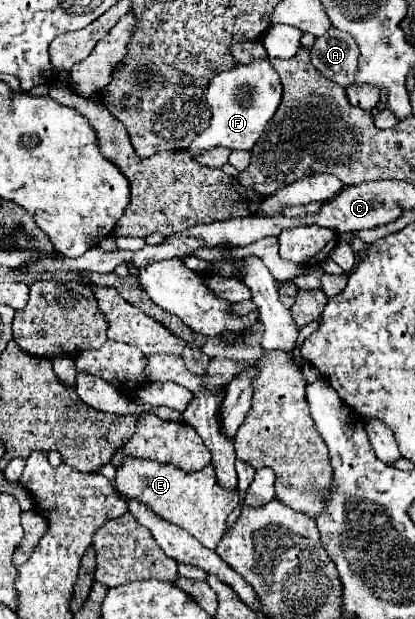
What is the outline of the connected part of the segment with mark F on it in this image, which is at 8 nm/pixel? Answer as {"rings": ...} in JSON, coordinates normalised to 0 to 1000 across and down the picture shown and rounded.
{"rings":[[[610,95],[600,105],[561,105],[537,118],[523,118],[504,128],[499,137],[499,166],[508,173],[508,202],[494,208],[460,234],[455,244],[499,244],[518,234],[537,234],[552,241],[610,241],[634,208],[663,186],[677,166],[677,131],[667,115],[653,108],[648,95]]]}

